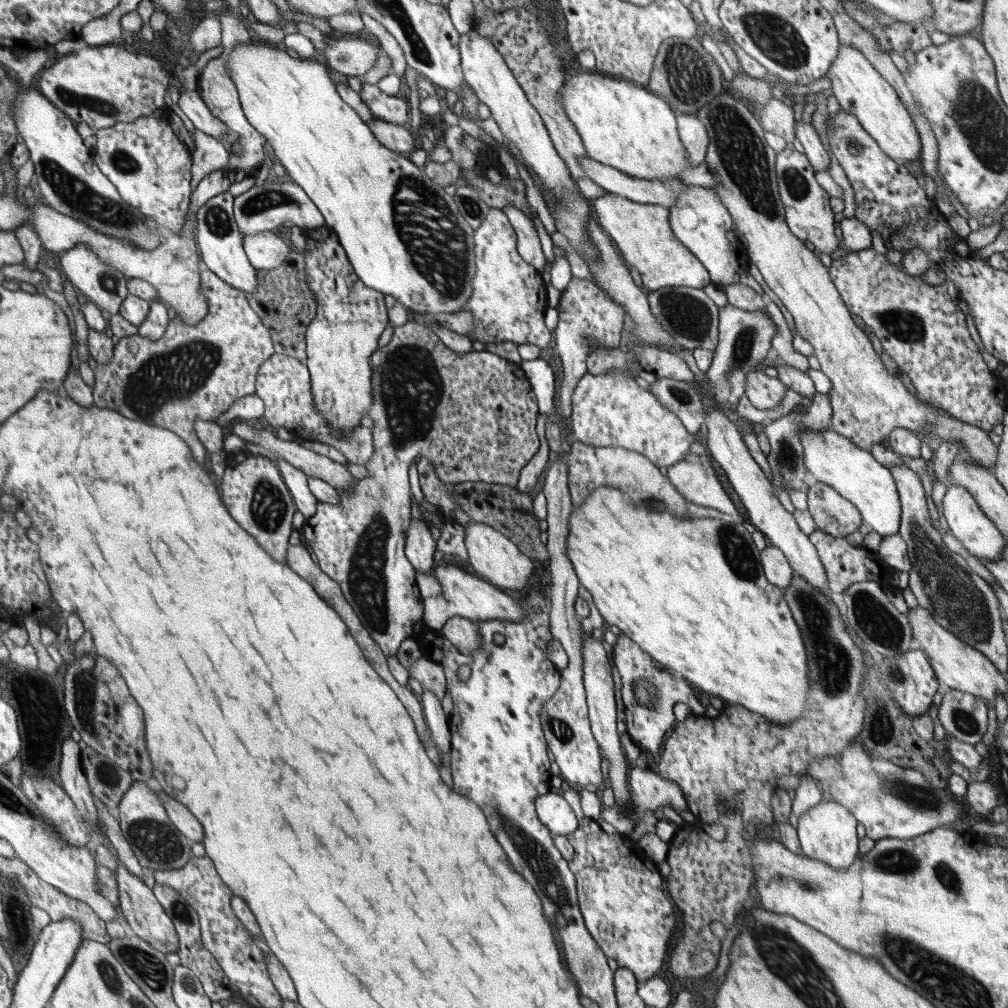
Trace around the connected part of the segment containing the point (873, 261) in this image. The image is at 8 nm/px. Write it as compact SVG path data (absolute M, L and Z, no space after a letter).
M872 248L852 251L836 258L829 268L829 276L848 311L862 318L870 332L880 340L886 353L896 361L900 372L904 371L910 377L916 392L924 401L950 414L952 418L985 431L992 431L995 424L1003 424L1004 400L998 402L998 392L992 392L996 386L994 371L986 365L968 332L966 316L958 306L960 300L952 300L945 287L930 286L922 280L921 275L904 274L899 264L889 263L885 254Z

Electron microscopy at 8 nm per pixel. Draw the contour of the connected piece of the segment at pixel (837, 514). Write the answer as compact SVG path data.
M818 481L809 487L809 512L818 529L833 537L846 537L862 526L860 511L836 489Z

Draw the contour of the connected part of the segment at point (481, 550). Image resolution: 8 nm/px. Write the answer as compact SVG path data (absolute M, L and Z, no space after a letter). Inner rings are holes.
M474 522L465 528L466 554L469 555L469 570L503 590L526 591L534 576L534 562L519 550L519 546L495 527L483 522Z

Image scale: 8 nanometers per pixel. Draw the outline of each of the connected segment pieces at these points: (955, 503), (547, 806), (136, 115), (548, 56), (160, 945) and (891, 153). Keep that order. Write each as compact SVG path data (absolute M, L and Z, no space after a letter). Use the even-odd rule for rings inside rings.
M950 485L942 501L943 515L949 530L956 536L968 553L976 559L984 561L997 561L1002 559L1002 552L1006 548L1007 540L996 528L996 525L984 514L978 506L976 499L963 486Z
M561 793L542 795L535 801L535 807L540 822L548 828L552 836L560 834L566 837L579 829L578 816Z
M122 43L108 45L86 46L79 51L59 55L40 72L38 90L52 103L55 103L64 114L68 115L76 124L86 123L94 129L108 128L118 122L134 122L143 116L164 116L166 110L166 90L168 90L168 74L166 70L160 72L160 62L153 57L138 56L124 49Z
M515 6L502 12L486 9L484 12L486 15L482 16L482 19L477 19L474 31L484 35L484 38L498 47L520 86L526 91L532 106L535 106L535 109L542 115L555 149L565 159L571 176L576 182L584 178L587 176L586 171L577 160L587 156L587 152L574 123L568 118L560 102L555 99L558 90L561 90L565 83L565 72L556 49L546 35L546 28L540 24L538 16L524 7Z
M118 859L119 867L116 871L116 886L118 886L119 910L124 916L125 926L129 933L145 940L156 950L165 955L170 952L178 952L179 936L177 935L173 920L166 914L160 901L156 899L153 890L150 890L142 879L134 876Z
M841 44L838 56L832 61L827 74L841 110L853 114L893 161L907 168L907 164L914 159L921 160L921 138L907 108L894 87L875 70L860 49Z

